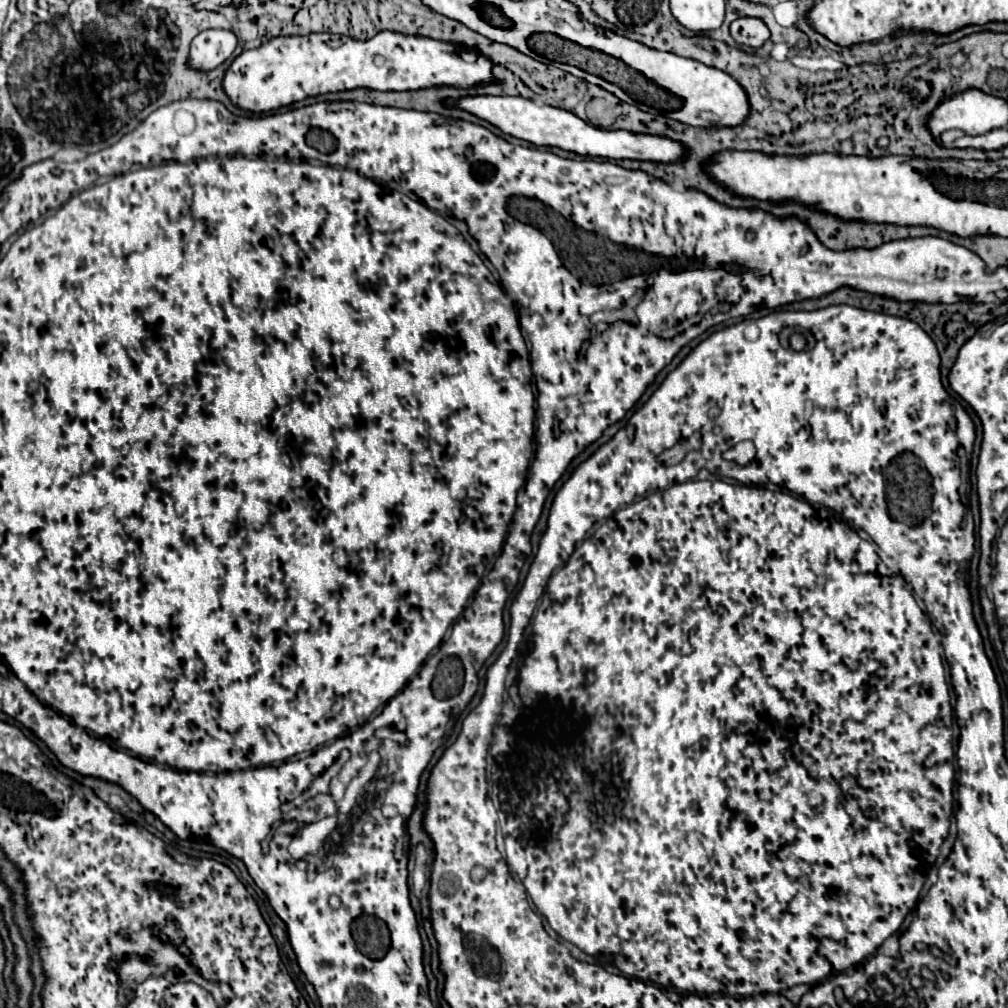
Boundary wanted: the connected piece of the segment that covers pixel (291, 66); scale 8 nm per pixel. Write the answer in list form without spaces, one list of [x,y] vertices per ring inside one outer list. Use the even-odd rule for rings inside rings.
[[[382,31],[368,41],[356,41],[356,39],[350,39],[344,35],[332,35],[332,33],[312,33],[306,37],[274,37],[262,47],[242,51],[224,73],[222,87],[236,107],[244,111],[252,111],[252,113],[264,113],[264,111],[286,107],[290,103],[302,101],[312,95],[348,91],[356,87],[368,87],[368,89],[380,89],[380,91],[414,91],[414,89],[424,89],[424,87],[434,87],[434,85],[468,87],[468,85],[476,85],[484,81],[492,81],[492,65],[488,65],[488,59],[482,55],[478,55],[474,63],[466,63],[460,57],[458,47],[450,43],[434,41],[428,37]]]

